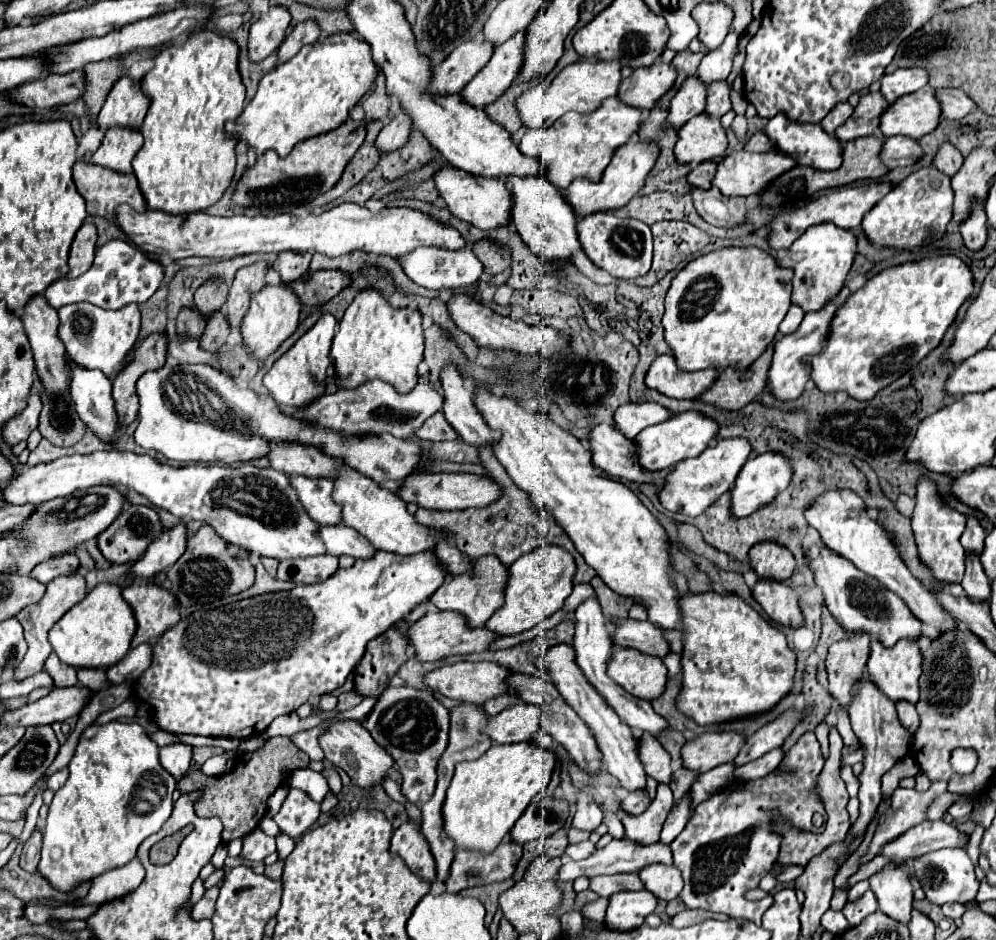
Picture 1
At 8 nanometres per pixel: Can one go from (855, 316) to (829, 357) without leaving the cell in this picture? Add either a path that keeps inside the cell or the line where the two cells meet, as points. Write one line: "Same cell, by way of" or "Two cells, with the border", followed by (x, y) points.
Same cell, by way of (836, 335)

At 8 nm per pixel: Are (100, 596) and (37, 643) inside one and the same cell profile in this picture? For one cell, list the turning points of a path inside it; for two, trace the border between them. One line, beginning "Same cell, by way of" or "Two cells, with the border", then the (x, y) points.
Two cells, with the border (53, 651), (52, 645), (48, 640), (50, 628), (74, 604), (81, 602), (86, 597), (87, 591)

